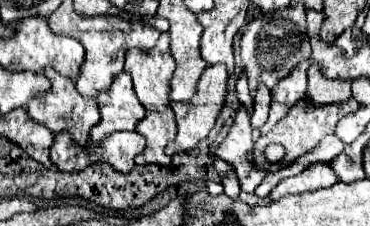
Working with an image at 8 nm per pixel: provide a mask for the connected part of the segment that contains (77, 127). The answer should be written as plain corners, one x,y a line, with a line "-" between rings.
45,69
43,73
51,81
51,89
49,89
49,93
45,93
45,97
39,97
37,101
29,101
29,105
27,105
29,117
33,121
45,125
53,133
69,129
73,133
75,141
85,145
87,139
89,139
89,129
99,121
97,101
81,97
81,93
77,93
77,89
75,89
75,81
69,79
69,77
61,77
55,69

